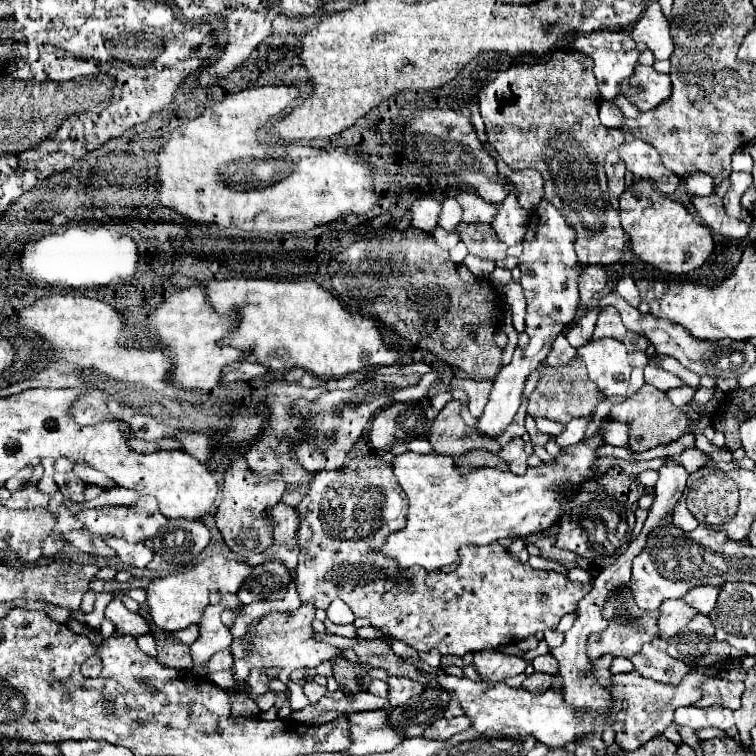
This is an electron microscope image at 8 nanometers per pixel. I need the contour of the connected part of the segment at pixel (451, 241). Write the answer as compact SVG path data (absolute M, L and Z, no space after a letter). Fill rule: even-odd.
M437 228L437 230L433 232L433 238L435 238L435 242L437 242L441 248L445 248L445 250L451 250L451 248L457 246L457 242L461 240L459 234L449 234L449 232L445 232L443 228Z

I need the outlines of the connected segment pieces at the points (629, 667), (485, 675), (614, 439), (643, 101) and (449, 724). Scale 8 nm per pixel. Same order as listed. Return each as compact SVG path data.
M616 657L611 663L611 673L617 675L620 673L629 673L634 669L632 662L625 657Z
M501 650L495 652L475 652L473 654L475 660L475 668L481 674L483 680L491 680L491 682L501 682L507 676L517 676L521 672L525 672L527 668L527 660L521 656L511 656L511 654L503 654Z
M605 420L601 424L601 432L605 434L605 442L611 444L611 446L625 446L627 448L627 442L629 442L629 430L627 430L627 424L621 424L621 422L615 422L615 420Z
M637 66L635 74L631 78L631 84L643 84L643 92L625 92L625 96L637 104L637 108L641 112L653 110L655 106L659 106L661 102L665 102L671 96L671 80L667 74L659 74L655 72L651 66Z
M457 716L457 718L441 718L437 722L433 722L427 730L425 730L425 738L431 740L449 740L453 734L463 732L471 726L469 716Z

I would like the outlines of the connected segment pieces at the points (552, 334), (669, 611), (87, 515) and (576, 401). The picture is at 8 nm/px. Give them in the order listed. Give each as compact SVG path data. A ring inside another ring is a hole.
M543 200L537 206L537 210L531 214L531 224L523 240L523 254L519 256L519 270L521 270L519 282L523 286L523 294L527 300L525 334L529 336L529 344L525 348L517 346L511 362L493 380L489 402L485 406L483 416L477 422L477 428L487 436L497 438L505 430L505 426L513 422L513 416L521 404L521 392L527 376L547 358L553 340L573 322L577 314L579 262L575 256L573 242L575 242L573 228L565 224L563 216L555 210L553 204Z
M665 600L659 608L661 616L659 616L659 630L661 630L661 638L671 638L677 632L681 632L689 620L697 614L695 608L691 608L689 604L685 604L683 600Z
M141 496L139 502L129 508L107 506L99 510L83 510L77 514L77 520L81 520L93 536L115 536L125 538L127 542L143 542L153 538L153 534L169 522L167 516L159 512L157 502L149 496Z
M577 356L559 368L551 368L545 366L541 368L541 378L537 382L537 388L533 390L533 394L529 396L529 410L537 412L537 414L529 414L533 418L551 418L555 422L567 424L573 418L581 418L581 416L589 416L589 412L597 408L599 402L603 402L605 398L601 398L601 392L597 390L597 386L591 386L591 380L587 378L585 372L585 364L581 364L581 360L577 360ZM575 372L575 376L571 376Z

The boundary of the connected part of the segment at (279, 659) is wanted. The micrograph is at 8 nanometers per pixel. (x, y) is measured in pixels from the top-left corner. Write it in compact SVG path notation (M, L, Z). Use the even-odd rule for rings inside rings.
M309 600L309 602L303 602L295 612L273 612L261 618L259 622L253 622L249 632L243 638L233 640L231 644L231 652L235 658L233 674L239 680L245 680L251 668L259 668L261 672L265 672L267 668L279 666L283 670L279 678L287 682L289 674L297 668L315 668L325 660L343 656L343 650L315 640L315 630L311 626L313 620L315 620L315 604Z

